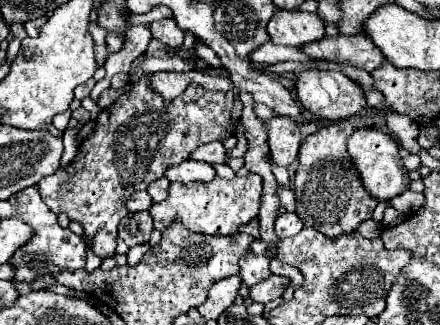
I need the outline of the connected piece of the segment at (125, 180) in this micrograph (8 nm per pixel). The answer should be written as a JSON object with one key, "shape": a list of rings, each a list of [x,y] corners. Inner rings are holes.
{"shape":[[[152,74],[132,80],[132,88],[128,90],[128,94],[122,94],[114,104],[98,114],[92,134],[80,142],[78,154],[72,164],[58,168],[52,176],[46,176],[38,184],[38,192],[46,206],[56,206],[52,208],[56,214],[60,214],[62,208],[62,212],[70,220],[84,224],[84,236],[91,241],[93,252],[100,258],[116,252],[116,228],[118,222],[128,214],[128,210],[124,208],[126,196],[132,196],[132,192],[136,190],[146,190],[150,182],[164,176],[168,166],[188,160],[190,152],[194,152],[200,144],[212,140],[222,142],[226,136],[230,136],[230,110],[234,102],[232,92],[210,92],[200,84],[188,84],[180,96],[166,104],[164,98],[154,92],[150,80]]]}

